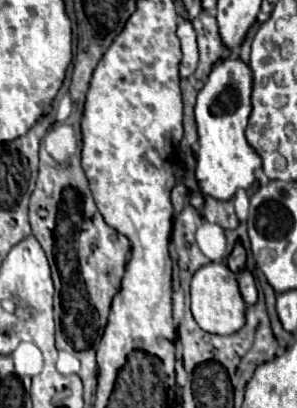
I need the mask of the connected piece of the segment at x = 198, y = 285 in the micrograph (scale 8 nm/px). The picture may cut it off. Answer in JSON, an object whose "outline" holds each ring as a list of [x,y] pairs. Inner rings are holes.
{"outline":[[[209,262],[201,266],[191,280],[191,312],[195,322],[211,334],[233,334],[245,324],[245,302],[241,298],[237,276],[225,264]]]}

